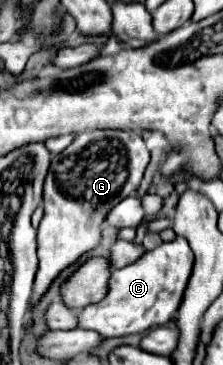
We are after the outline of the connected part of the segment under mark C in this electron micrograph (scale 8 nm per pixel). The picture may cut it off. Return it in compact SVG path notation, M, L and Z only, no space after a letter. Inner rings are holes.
M175 237L175 241L163 243L157 249L147 251L133 265L113 271L107 297L79 311L79 327L95 329L103 337L123 337L169 323L181 305L191 269L193 253L183 237Z

